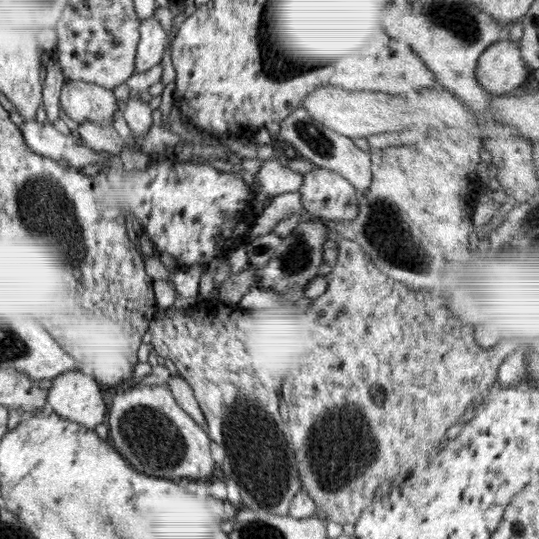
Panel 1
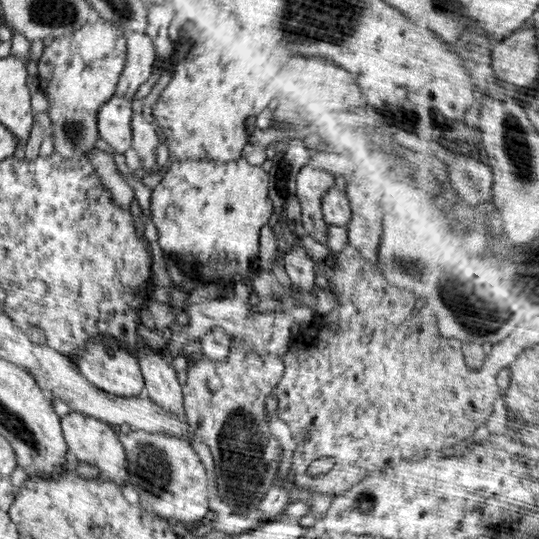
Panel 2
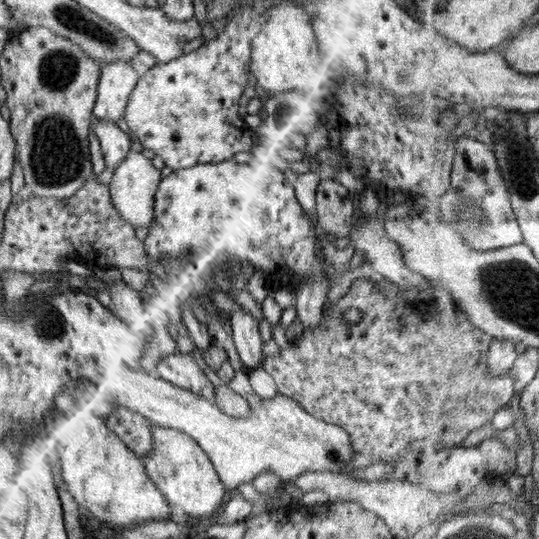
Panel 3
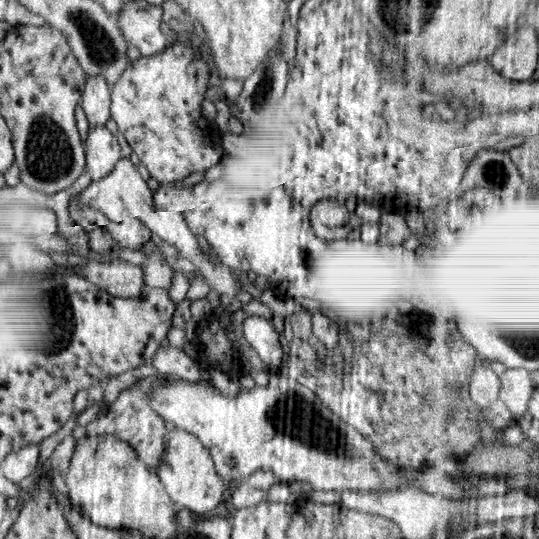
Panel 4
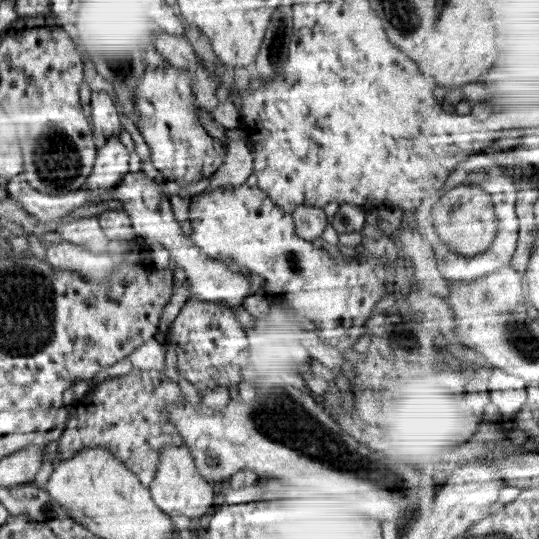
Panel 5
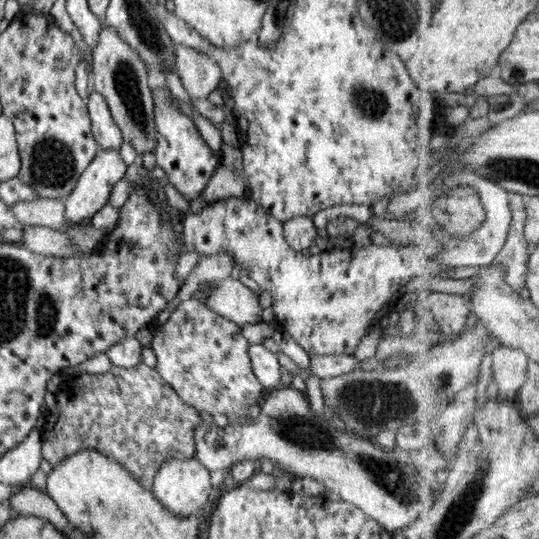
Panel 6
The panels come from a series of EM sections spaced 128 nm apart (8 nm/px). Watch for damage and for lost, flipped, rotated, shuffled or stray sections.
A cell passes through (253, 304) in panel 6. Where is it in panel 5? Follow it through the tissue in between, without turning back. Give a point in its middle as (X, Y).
(149, 209)

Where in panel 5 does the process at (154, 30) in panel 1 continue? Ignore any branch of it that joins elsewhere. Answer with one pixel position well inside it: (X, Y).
(105, 118)

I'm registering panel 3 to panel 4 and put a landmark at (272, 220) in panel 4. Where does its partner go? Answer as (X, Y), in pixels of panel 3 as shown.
(269, 199)

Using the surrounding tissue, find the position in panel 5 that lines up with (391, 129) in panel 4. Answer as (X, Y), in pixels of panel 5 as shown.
(404, 127)

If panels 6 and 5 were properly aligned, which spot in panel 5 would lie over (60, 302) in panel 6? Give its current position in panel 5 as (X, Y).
(73, 307)

